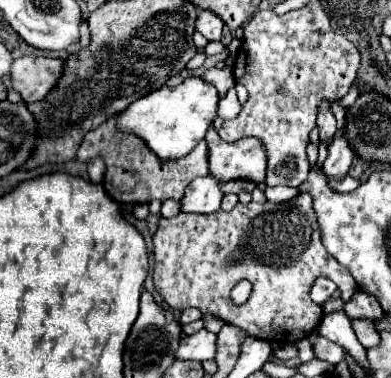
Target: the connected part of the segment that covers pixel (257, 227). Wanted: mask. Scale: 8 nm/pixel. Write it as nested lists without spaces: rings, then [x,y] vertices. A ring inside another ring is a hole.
[[[299,193],[295,199],[283,203],[239,203],[229,213],[217,211],[213,215],[177,215],[171,219],[161,217],[153,235],[153,261],[153,285],[171,309],[183,311],[187,307],[197,307],[203,315],[215,315],[225,323],[243,329],[247,335],[265,341],[297,343],[299,339],[313,333],[323,319],[321,305],[315,305],[309,297],[309,289],[317,277],[331,279],[341,291],[343,303],[347,303],[357,291],[349,271],[341,267],[337,259],[333,259],[323,247],[321,229],[313,209],[313,197],[309,193]],[[241,279],[251,281],[253,293],[247,303],[235,305],[229,293]]]

